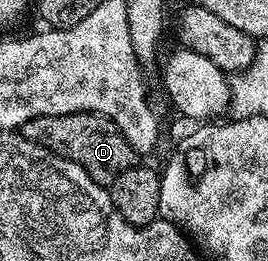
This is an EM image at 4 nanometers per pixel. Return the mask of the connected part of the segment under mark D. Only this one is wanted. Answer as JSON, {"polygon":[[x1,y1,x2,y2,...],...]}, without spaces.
{"polygon":[[82,110,61,116,37,116,24,124,21,132,26,138,53,151,57,156,85,168,90,178,106,187,110,187,111,182,121,176,121,172,137,164,135,149,131,147,129,140,125,140,114,120,104,114,90,114,88,110]]}

